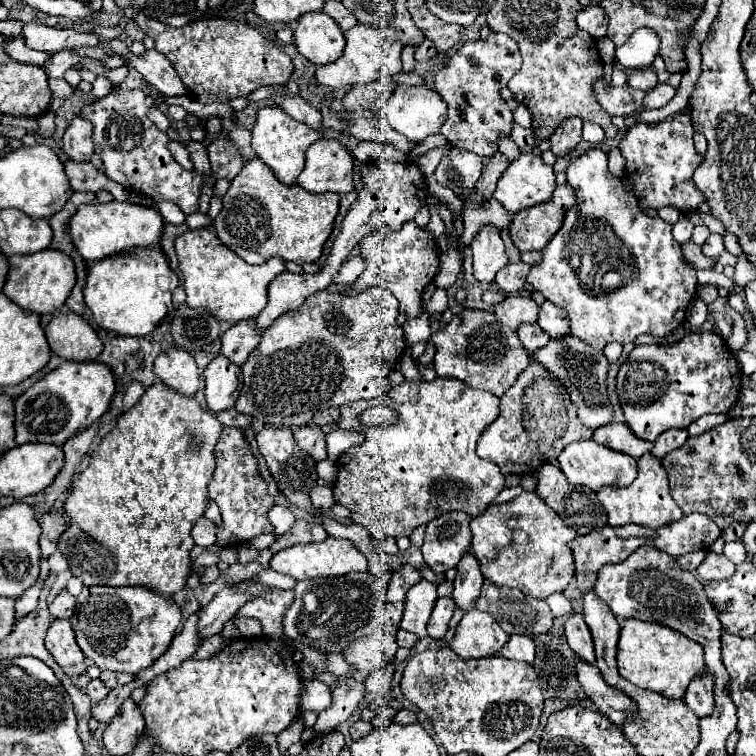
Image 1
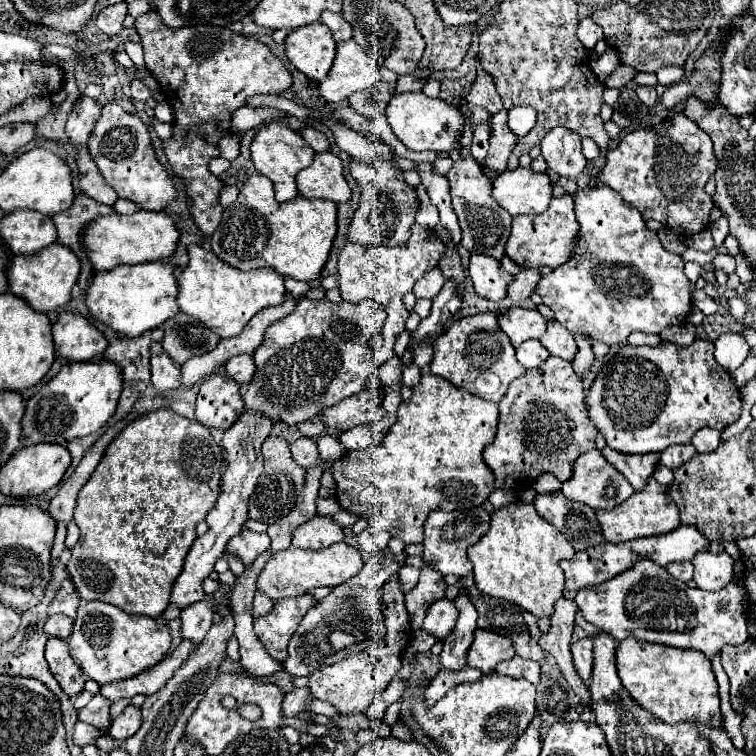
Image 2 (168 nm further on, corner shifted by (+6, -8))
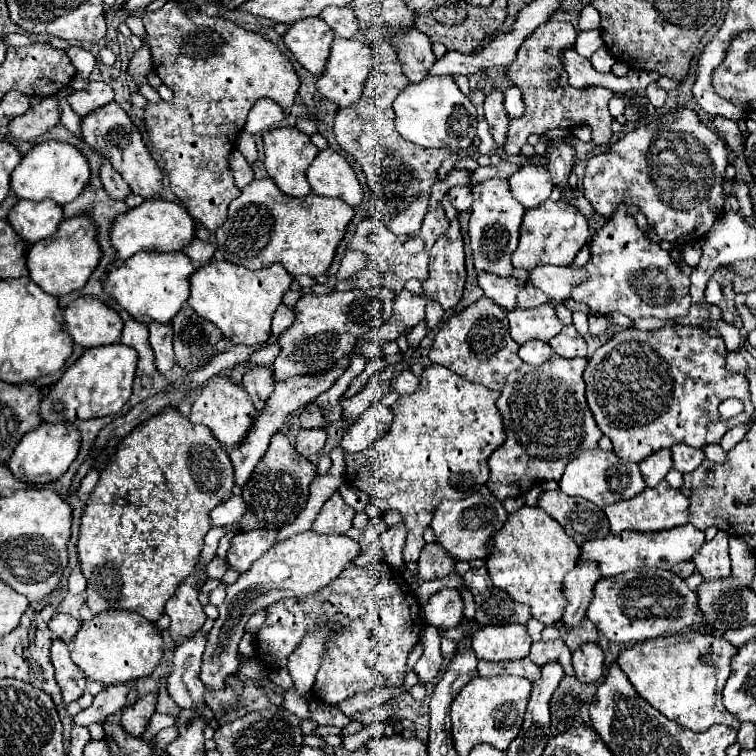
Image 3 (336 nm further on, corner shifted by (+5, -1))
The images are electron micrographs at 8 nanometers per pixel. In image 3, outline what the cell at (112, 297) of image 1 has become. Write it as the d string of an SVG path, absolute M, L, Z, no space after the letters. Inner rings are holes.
M142 251L132 255L124 265L116 267L106 275L104 291L134 319L144 317L158 323L170 323L190 295L188 277L194 273L194 269L196 267L192 265L192 261L180 251L176 253Z

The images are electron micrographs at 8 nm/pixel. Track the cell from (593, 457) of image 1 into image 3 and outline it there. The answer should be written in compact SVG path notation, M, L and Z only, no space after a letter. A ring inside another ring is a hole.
M600 447L586 449L574 461L570 461L570 465L566 465L564 475L558 481L558 485L566 495L588 499L598 507L606 507L606 505L614 505L622 499L630 499L646 487L636 463L622 461L612 451L602 451Z

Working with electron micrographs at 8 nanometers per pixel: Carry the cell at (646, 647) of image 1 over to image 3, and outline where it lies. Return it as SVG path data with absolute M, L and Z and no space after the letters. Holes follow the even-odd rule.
M686 631L682 635L656 637L624 649L618 655L618 665L636 693L670 721L692 731L704 731L716 723L738 729L738 719L726 713L722 705L722 689L730 677L730 659L734 653L736 647L722 637Z

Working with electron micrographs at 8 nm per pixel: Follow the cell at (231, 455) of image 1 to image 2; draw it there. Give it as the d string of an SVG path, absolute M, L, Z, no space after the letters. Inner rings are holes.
M241 530L237 536L233 536L227 546L225 552L237 556L245 566L253 564L253 560L257 558L259 552L267 550L271 546L271 538L267 536L267 532L251 532L251 530Z

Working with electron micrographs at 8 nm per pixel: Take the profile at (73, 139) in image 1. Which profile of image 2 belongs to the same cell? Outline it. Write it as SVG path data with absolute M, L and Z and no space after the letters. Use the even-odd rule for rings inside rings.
M79 98L67 118L67 138L73 144L87 144L87 138L101 116L101 104L93 98Z

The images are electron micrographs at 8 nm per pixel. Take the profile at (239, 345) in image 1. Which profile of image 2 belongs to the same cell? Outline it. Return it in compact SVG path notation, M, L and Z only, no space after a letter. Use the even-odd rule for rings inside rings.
M241 354L241 356L235 356L233 360L229 360L229 364L225 364L225 372L241 386L247 386L255 374L255 362L249 354Z

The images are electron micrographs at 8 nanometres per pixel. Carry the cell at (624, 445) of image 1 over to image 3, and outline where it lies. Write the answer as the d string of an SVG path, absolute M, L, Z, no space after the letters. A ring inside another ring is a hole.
M660 449L658 453L654 453L654 457L646 457L646 461L638 463L638 467L648 487L658 485L666 477L666 473L672 469L670 449Z

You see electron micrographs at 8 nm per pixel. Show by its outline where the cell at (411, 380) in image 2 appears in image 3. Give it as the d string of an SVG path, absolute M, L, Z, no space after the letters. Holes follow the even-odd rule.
M406 369L406 371L402 371L400 373L400 377L394 381L394 389L400 393L400 395L404 395L404 393L414 393L416 389L418 389L418 377L410 371L410 369Z

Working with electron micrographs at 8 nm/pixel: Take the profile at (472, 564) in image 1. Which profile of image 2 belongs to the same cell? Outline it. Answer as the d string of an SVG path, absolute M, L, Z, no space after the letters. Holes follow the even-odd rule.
M461 592L455 598L457 610L459 610L459 620L453 628L453 632L443 640L443 652L441 652L441 666L443 670L457 672L467 668L467 650L473 644L473 634L475 634L475 620L477 620L477 610L473 608L473 602L469 600L467 592Z

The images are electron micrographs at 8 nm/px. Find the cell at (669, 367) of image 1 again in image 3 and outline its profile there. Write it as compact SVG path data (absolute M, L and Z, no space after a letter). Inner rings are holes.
M664 325L656 331L640 331L634 327L618 331L610 341L606 341L588 361L584 371L586 381L586 401L596 419L600 431L610 437L614 453L620 459L642 461L658 449L672 447L676 443L686 443L690 447L702 449L708 443L720 443L722 435L738 423L746 423L754 407L750 403L748 381L744 375L730 373L724 367L726 345L720 335L710 335L700 327ZM724 399L740 399L744 411L734 419L724 421L718 413L718 405Z

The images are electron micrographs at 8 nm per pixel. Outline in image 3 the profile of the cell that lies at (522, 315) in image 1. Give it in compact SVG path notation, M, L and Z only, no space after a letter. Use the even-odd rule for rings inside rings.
M540 305L538 309L512 309L508 313L508 321L510 335L520 345L530 339L548 341L564 327L550 305Z

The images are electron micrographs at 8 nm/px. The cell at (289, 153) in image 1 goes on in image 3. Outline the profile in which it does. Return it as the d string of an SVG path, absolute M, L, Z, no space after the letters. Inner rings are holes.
M282 127L282 129L272 129L262 135L264 139L264 167L268 175L274 179L278 189L290 197L304 197L312 193L308 181L306 181L306 169L318 155L318 149L312 145L310 137L298 131L296 127Z

